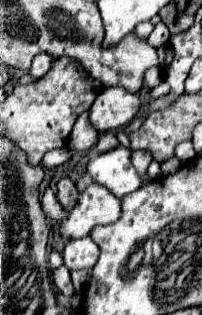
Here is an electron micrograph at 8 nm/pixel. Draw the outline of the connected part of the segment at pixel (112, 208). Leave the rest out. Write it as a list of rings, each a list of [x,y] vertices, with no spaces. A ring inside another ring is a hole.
[[[97,182],[89,184],[85,192],[79,196],[75,208],[69,212],[69,218],[61,224],[63,238],[83,238],[91,232],[97,224],[111,224],[117,222],[121,214],[121,202]]]

